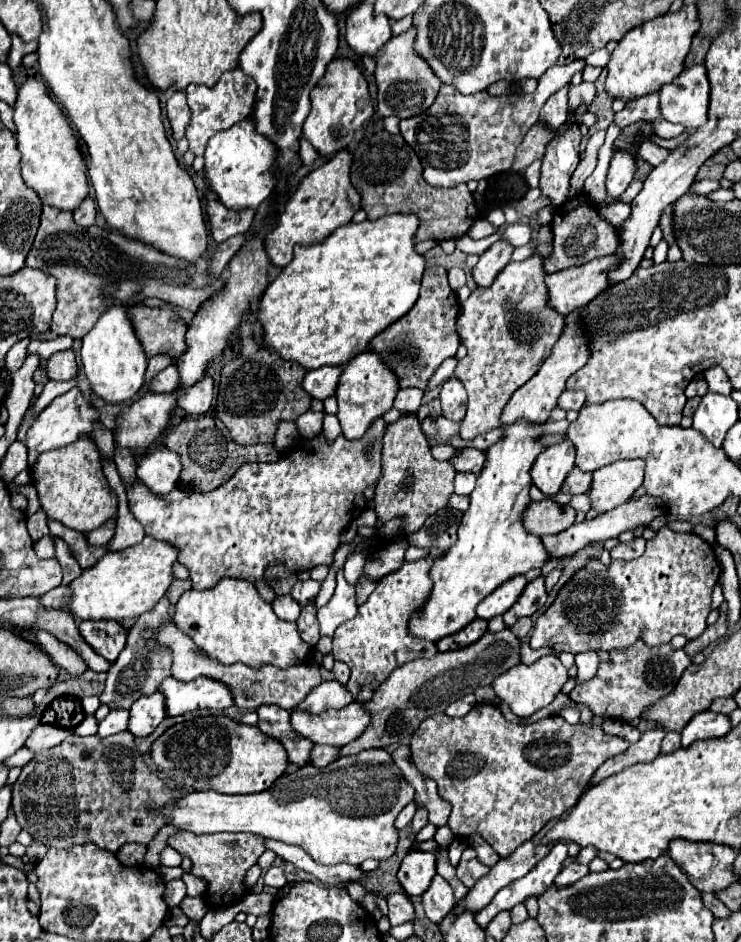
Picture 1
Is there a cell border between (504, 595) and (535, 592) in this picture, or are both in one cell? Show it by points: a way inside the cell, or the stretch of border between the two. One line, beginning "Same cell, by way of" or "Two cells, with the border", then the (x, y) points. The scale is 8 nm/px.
Two cells, with the border (503, 616), (504, 613), (508, 612), (508, 609), (511, 609), (516, 604), (516, 601), (522, 596), (526, 585), (529, 583)

